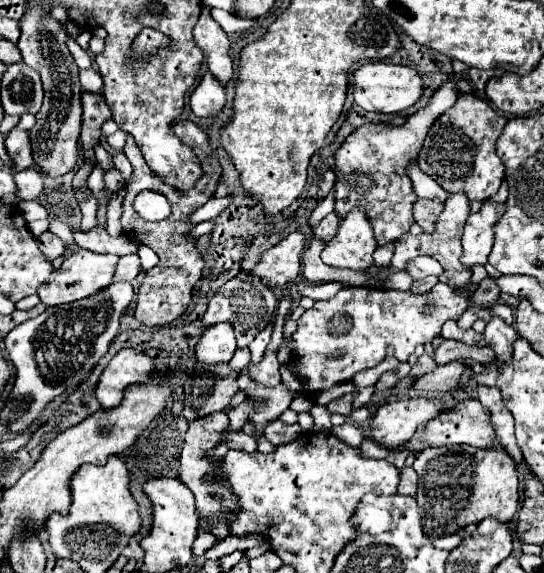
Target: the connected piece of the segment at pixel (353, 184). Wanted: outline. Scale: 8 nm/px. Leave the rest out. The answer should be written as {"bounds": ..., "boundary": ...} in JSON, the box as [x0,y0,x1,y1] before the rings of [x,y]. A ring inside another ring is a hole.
{"bounds":[334,80,458,246],"boundary":[[[454,80],[444,82],[430,96],[428,104],[418,112],[406,118],[402,126],[388,126],[384,122],[364,124],[354,134],[350,134],[340,150],[336,152],[336,206],[334,212],[344,218],[354,206],[362,206],[368,214],[368,220],[374,228],[376,244],[384,246],[396,242],[402,234],[410,230],[412,220],[412,204],[416,202],[416,194],[412,190],[412,182],[406,176],[406,164],[418,158],[422,142],[428,134],[432,122],[446,112],[458,98],[458,88]]]}

